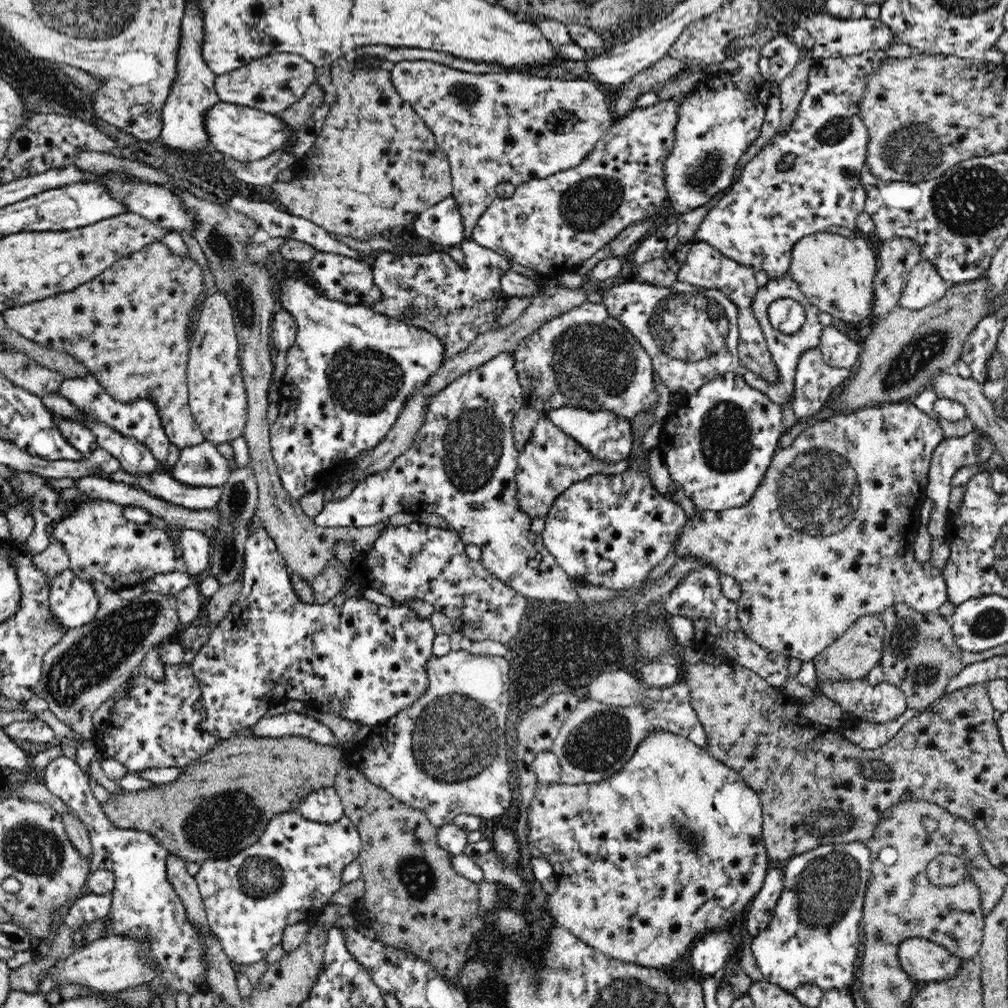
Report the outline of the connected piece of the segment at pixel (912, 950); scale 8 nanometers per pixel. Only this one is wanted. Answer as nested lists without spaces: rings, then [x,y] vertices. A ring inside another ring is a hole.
[[[909,938],[898,948],[902,969],[915,980],[943,982],[953,980],[961,970],[963,960],[948,949],[924,938]]]

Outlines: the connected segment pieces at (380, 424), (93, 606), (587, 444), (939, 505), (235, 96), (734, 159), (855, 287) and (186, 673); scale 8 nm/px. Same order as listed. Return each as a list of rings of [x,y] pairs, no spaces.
[[[284,278],[277,284],[280,290],[280,303],[282,310],[289,312],[296,321],[297,331],[294,344],[285,351],[286,353],[286,372],[280,387],[280,400],[276,403],[279,406],[279,415],[277,419],[270,425],[269,437],[271,444],[271,453],[273,459],[277,464],[277,471],[282,481],[283,488],[300,502],[300,499],[310,493],[320,492],[320,490],[330,485],[331,481],[340,480],[344,476],[344,472],[349,470],[352,459],[355,459],[362,451],[370,451],[375,446],[384,440],[390,428],[394,426],[395,420],[400,416],[402,408],[413,396],[419,387],[425,385],[431,376],[437,373],[437,370],[444,363],[444,354],[446,354],[446,347],[442,340],[422,328],[404,323],[404,321],[394,319],[388,315],[374,312],[372,308],[364,305],[351,305],[332,300],[324,295],[322,292],[316,291],[314,287],[308,285],[300,278]]]
[[[70,568],[54,578],[49,591],[49,609],[56,625],[74,629],[95,618],[99,598],[90,582],[75,576]]]
[[[574,407],[556,408],[556,410],[547,412],[546,416],[558,428],[561,428],[562,432],[575,438],[596,459],[610,462],[629,459],[633,442],[630,420],[616,416],[607,410],[590,411]]]
[[[972,431],[970,434],[960,438],[944,438],[932,452],[930,466],[928,470],[927,486],[925,487],[926,498],[934,502],[931,520],[927,529],[934,540],[942,540],[946,534],[945,526],[948,520],[948,506],[953,487],[953,477],[958,468],[972,468],[975,466],[984,466],[992,458],[994,447],[988,437],[980,435],[978,431]]]
[[[277,52],[252,60],[246,66],[226,75],[217,76],[215,91],[220,102],[248,106],[271,115],[278,115],[305,95],[306,89],[315,82],[314,75],[315,67],[302,57],[292,53]]]
[[[732,47],[731,56],[738,62],[736,72],[722,70],[693,86],[691,92],[679,102],[677,123],[675,124],[673,150],[662,160],[665,168],[665,189],[669,204],[679,215],[686,214],[698,206],[708,204],[712,196],[724,192],[734,178],[734,170],[747,148],[761,134],[769,98],[772,96],[770,84],[759,70],[760,49],[754,47]]]
[[[824,231],[804,236],[794,244],[789,273],[819,312],[830,314],[834,321],[857,323],[872,312],[878,262],[879,256],[860,235],[846,237]]]
[[[189,663],[164,665],[164,679],[154,681],[144,675],[135,675],[131,682],[131,689],[127,695],[115,701],[110,709],[108,720],[96,729],[98,748],[108,754],[112,760],[124,765],[129,774],[138,775],[146,768],[176,768],[184,767],[205,756],[209,750],[216,748],[218,738],[213,737],[203,728],[206,709],[201,695],[198,679],[194,676]]]

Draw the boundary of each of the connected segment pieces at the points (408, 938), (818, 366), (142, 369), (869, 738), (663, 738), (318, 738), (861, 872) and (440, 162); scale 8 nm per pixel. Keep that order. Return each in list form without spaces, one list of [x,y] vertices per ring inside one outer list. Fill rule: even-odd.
[[[344,760],[333,787],[341,798],[345,815],[354,823],[362,839],[357,858],[365,884],[362,906],[366,914],[372,914],[368,924],[376,930],[376,938],[390,947],[414,953],[429,962],[434,971],[448,982],[460,988],[460,974],[467,962],[468,947],[473,941],[473,920],[476,920],[479,911],[478,883],[460,876],[452,868],[452,855],[438,846],[438,828],[430,824],[421,810],[406,806],[390,792],[372,784],[348,760]]]
[[[810,348],[800,356],[794,376],[791,407],[797,419],[805,420],[828,408],[826,404],[832,398],[832,392],[837,393],[842,388],[851,369],[834,368],[826,364],[819,348]]]
[[[155,242],[117,260],[105,272],[74,290],[9,308],[1,312],[1,315],[6,326],[19,332],[24,338],[46,348],[64,351],[78,359],[114,400],[128,404],[143,398],[152,399],[158,407],[169,442],[181,449],[200,444],[206,439],[189,407],[187,389],[191,343],[186,332],[192,326],[197,300],[204,295],[202,279],[203,270],[194,259],[178,256],[170,252],[165,244]]]
[[[914,708],[907,709],[896,720],[889,723],[870,723],[861,721],[855,728],[841,731],[842,736],[848,741],[862,747],[863,749],[880,748],[887,743],[900,729],[904,727],[920,712]]]
[[[665,730],[646,736],[642,743],[638,744],[629,761],[616,774],[610,775],[609,779],[602,782],[590,785],[538,782],[527,808],[527,824],[529,843],[540,848],[543,858],[552,864],[553,876],[558,881],[556,892],[548,898],[548,907],[557,924],[609,958],[645,968],[660,969],[670,966],[679,958],[683,958],[694,942],[706,936],[708,932],[731,927],[743,914],[746,904],[762,888],[770,864],[762,838],[763,810],[758,793],[744,782],[738,772],[710,756],[707,749],[700,748],[684,736]],[[727,884],[738,891],[738,898],[730,909],[720,907],[714,898],[715,891]]]
[[[286,711],[276,716],[264,716],[255,725],[251,727],[251,734],[256,738],[282,738],[282,736],[303,736],[309,738],[312,742],[321,745],[335,743],[335,734],[326,726],[310,717],[306,717],[304,712],[296,713]]]
[[[863,842],[838,843],[819,846],[786,861],[782,869],[784,888],[776,902],[770,924],[760,934],[752,937],[751,951],[762,972],[763,979],[795,994],[802,984],[816,984],[823,992],[842,990],[854,984],[860,924],[864,895],[871,873],[871,854]]]
[[[349,55],[329,67],[335,101],[326,115],[322,131],[314,146],[295,161],[292,179],[285,183],[276,180],[271,190],[288,213],[311,220],[330,234],[358,240],[389,235],[413,223],[419,213],[452,193],[449,160],[413,106],[398,95],[390,79],[389,66],[374,70],[361,68],[354,55]]]

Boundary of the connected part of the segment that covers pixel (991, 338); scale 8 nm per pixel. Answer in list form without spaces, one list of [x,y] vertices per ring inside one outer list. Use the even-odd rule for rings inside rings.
[[[994,314],[984,316],[971,330],[964,343],[961,358],[971,368],[971,376],[983,385],[986,382],[986,366],[996,352],[1002,324]]]

